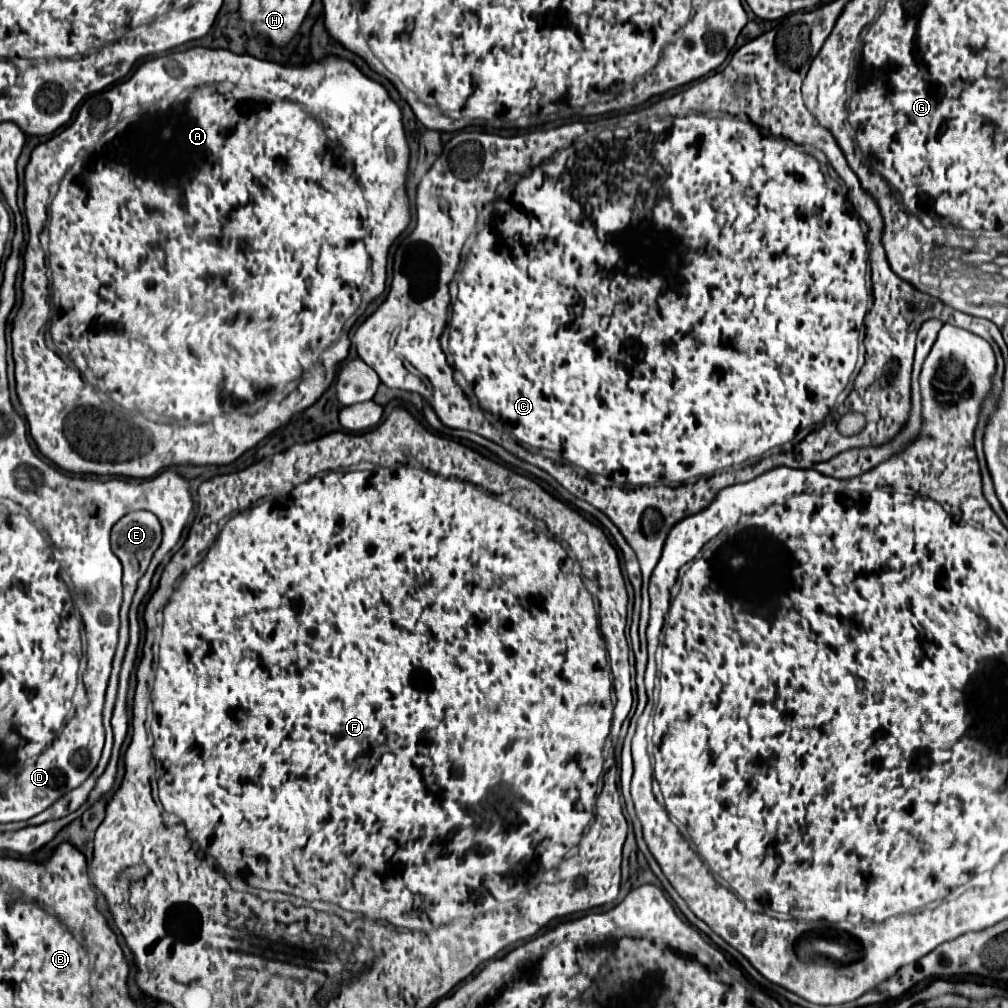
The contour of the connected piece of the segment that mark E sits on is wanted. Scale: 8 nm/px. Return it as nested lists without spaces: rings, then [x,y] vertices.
[[[132,511],[128,515],[124,515],[112,529],[112,551],[116,553],[116,557],[120,559],[122,567],[124,567],[124,605],[122,605],[122,613],[128,613],[128,607],[132,603],[132,597],[138,589],[138,581],[144,577],[156,549],[162,543],[162,525],[160,521],[150,513],[150,511]]]

